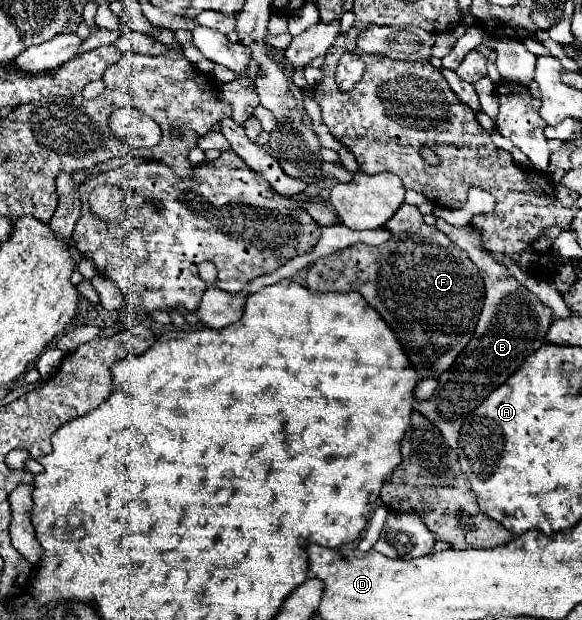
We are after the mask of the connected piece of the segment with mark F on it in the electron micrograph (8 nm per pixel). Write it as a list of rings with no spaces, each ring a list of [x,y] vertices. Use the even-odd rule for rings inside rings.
[[[403,203],[389,219],[391,239],[379,247],[347,247],[315,261],[305,279],[309,291],[357,291],[395,331],[419,379],[437,377],[451,367],[469,343],[481,307],[483,277],[475,263],[437,227],[425,225],[417,207]]]

